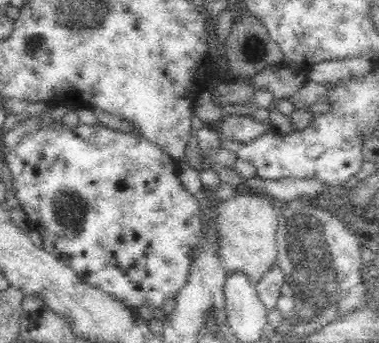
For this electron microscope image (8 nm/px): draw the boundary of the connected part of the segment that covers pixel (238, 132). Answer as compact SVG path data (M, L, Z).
M227 114L221 120L221 124L217 124L217 130L223 136L239 140L239 142L247 142L251 138L259 138L261 134L267 134L267 132L279 134L279 128L275 128L275 126L271 126L267 122L255 120L253 116L235 116L235 114Z

